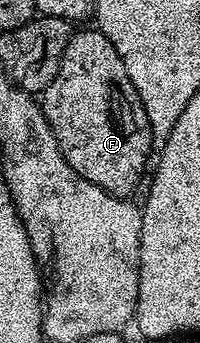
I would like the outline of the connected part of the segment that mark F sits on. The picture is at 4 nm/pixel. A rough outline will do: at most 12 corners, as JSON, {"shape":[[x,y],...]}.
{"shape":[[75,30],[40,102],[64,161],[133,196],[150,126],[120,53]]}

